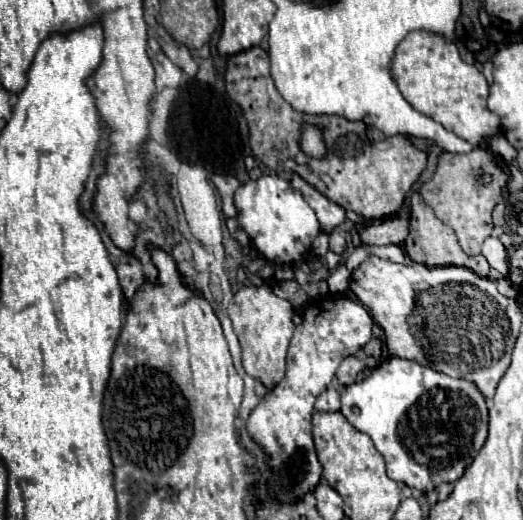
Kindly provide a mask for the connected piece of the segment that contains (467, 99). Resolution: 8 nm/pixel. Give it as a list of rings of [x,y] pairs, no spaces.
[[[425,30],[407,34],[393,54],[391,76],[397,80],[403,98],[415,106],[415,110],[435,118],[435,122],[443,124],[473,146],[477,146],[481,138],[499,132],[499,118],[487,108],[489,86],[485,76],[475,66],[465,64],[457,46],[441,34]]]

